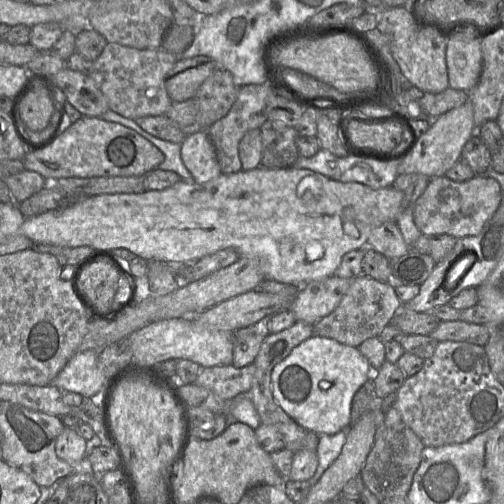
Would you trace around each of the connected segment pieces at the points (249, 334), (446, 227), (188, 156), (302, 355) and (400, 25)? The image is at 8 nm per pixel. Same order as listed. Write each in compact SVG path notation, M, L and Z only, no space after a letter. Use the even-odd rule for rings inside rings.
M266 316L257 323L234 332L232 366L242 368L255 361L263 341L270 334L269 320L270 316Z
M484 174L456 182L445 175L430 179L425 190L412 203L413 221L419 231L427 236L449 234L456 239L477 235L493 216L503 199L497 180Z
M206 130L186 136L181 143L181 159L193 182L205 183L222 173L215 148Z
M314 334L273 368L273 397L303 428L318 435L333 435L346 431L351 425L354 396L368 380L375 379L374 371L376 369L357 347Z
M406 7L380 9L377 29L391 38L391 53L407 80L420 90L440 93L448 89L447 38L430 27L418 26Z

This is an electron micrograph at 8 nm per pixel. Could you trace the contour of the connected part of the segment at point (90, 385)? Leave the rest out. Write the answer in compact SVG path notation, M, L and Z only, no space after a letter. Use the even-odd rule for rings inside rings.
M94 350L77 352L51 384L60 390L91 398L102 390L106 377L100 369L99 354Z

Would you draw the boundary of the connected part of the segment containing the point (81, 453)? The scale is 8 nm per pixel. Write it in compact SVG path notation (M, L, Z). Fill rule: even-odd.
M65 427L57 437L55 451L57 456L73 467L73 472L92 472L90 462L86 457L86 440L81 437L76 428Z

